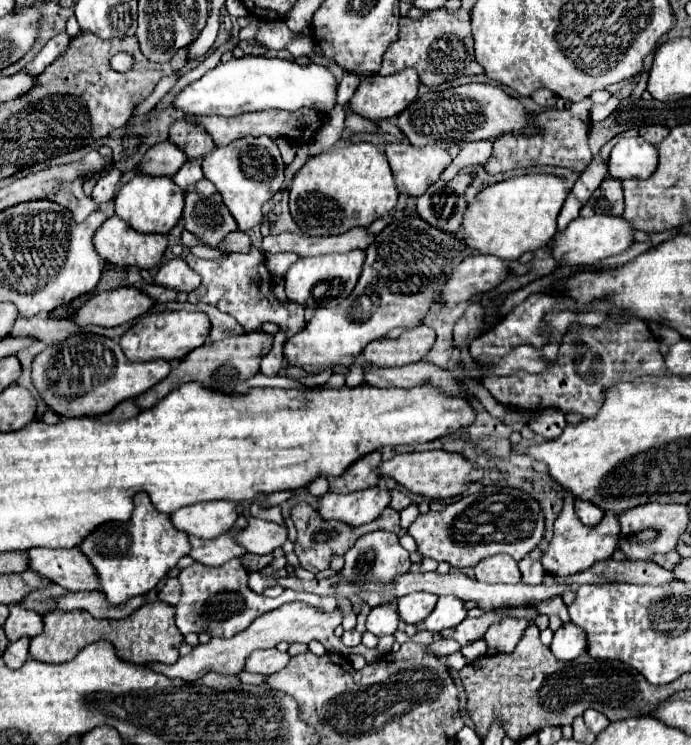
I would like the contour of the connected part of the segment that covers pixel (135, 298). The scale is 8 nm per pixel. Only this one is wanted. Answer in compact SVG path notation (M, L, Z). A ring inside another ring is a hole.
M118 287L94 295L86 305L82 305L76 315L76 325L100 325L100 327L118 327L130 323L144 315L154 305L148 295L136 287Z

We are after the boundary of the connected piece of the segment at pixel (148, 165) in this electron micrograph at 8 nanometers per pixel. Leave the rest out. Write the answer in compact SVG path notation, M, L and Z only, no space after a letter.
M162 141L148 149L144 159L140 161L140 169L144 175L174 177L186 161L188 161L188 155L184 155L180 147L176 147L172 141Z

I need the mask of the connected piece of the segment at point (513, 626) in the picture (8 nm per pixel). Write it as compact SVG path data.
M502 619L486 631L484 641L498 653L512 653L528 625L530 623L524 623L524 619Z

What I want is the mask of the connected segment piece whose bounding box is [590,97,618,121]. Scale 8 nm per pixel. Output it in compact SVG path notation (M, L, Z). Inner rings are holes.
M610 97L604 105L592 105L590 117L592 117L592 121L604 121L616 107L618 107L618 99Z

